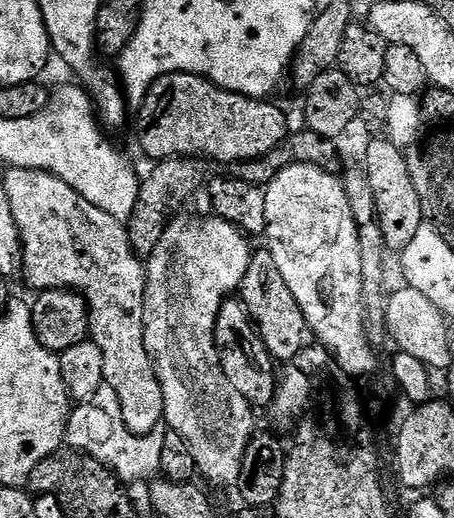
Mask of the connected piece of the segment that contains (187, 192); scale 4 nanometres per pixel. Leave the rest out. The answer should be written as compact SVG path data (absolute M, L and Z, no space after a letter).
M198 158L164 159L156 162L155 167L146 176L142 176L139 184L137 205L133 209L131 218L126 224L129 241L135 254L139 257L149 257L153 249L157 249L157 241L161 241L161 233L167 228L169 220L176 214L175 211L195 190L202 188L204 164Z

